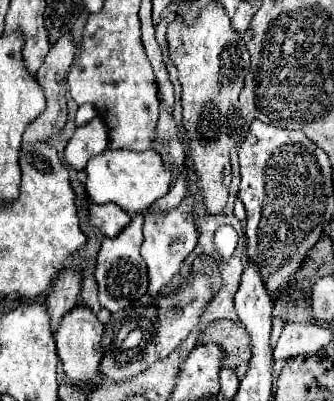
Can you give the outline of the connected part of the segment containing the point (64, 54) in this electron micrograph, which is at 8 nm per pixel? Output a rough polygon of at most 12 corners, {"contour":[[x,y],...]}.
{"contour":[[62,36],[36,78],[46,110],[28,124],[22,146],[66,124],[66,82],[76,46]]}

